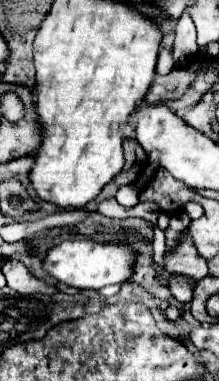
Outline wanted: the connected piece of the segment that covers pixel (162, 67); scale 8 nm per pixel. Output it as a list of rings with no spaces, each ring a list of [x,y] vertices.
[[[161,49],[159,61],[157,61],[157,73],[167,75],[167,73],[173,71],[173,67],[175,67],[175,63],[173,63],[173,57],[171,57],[171,49]]]

